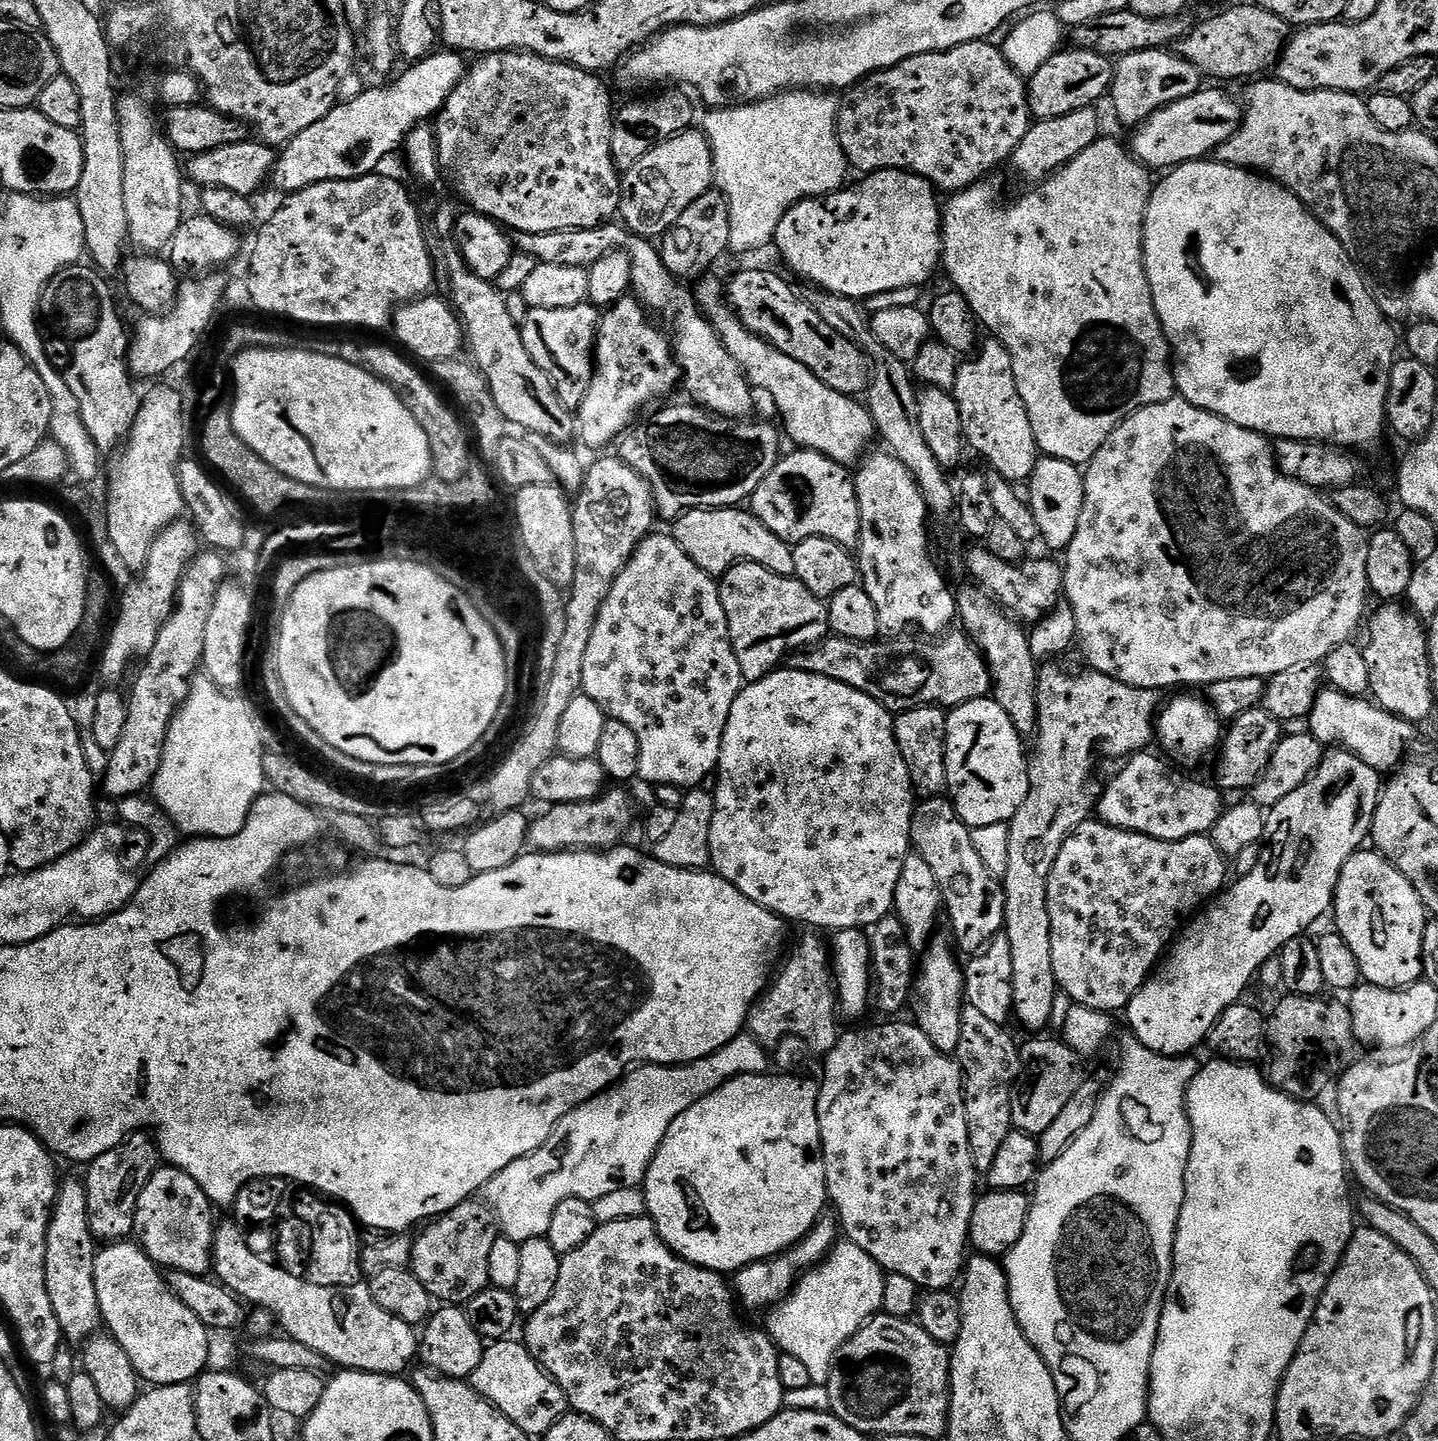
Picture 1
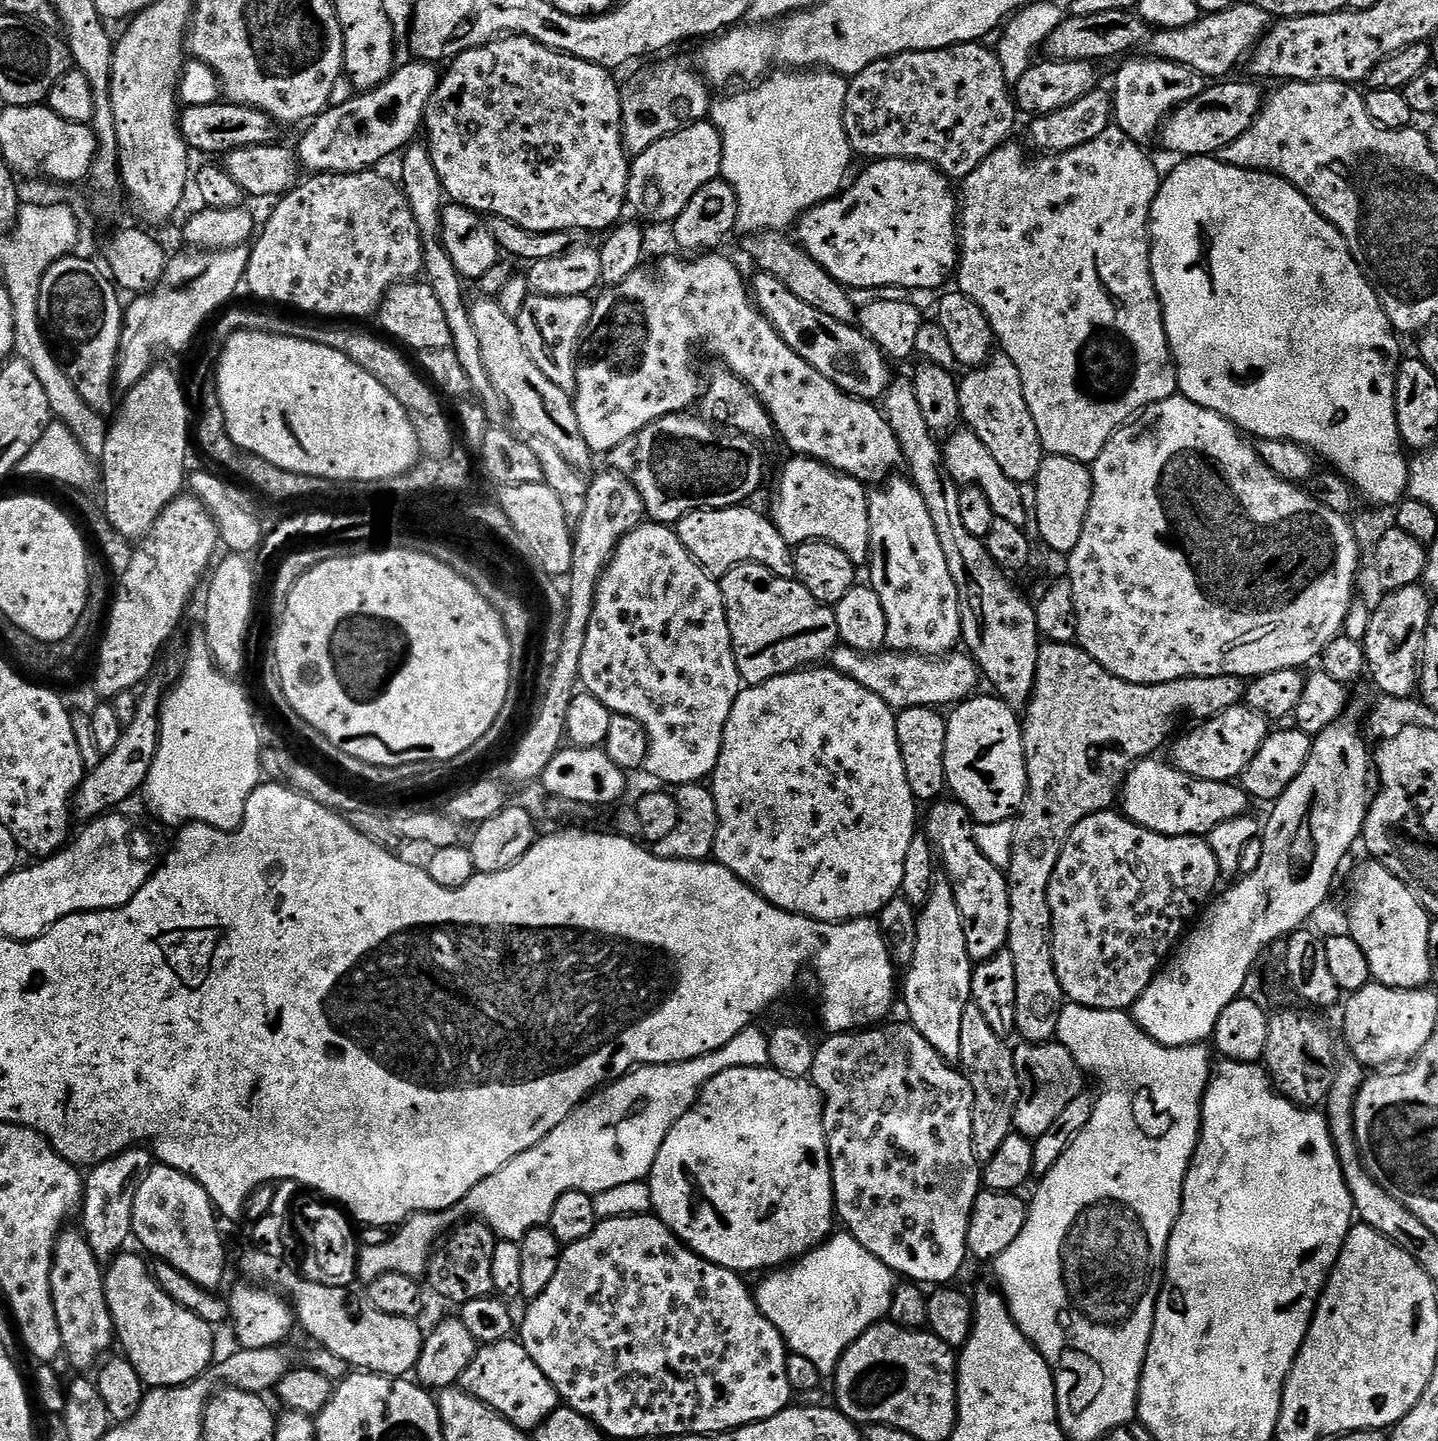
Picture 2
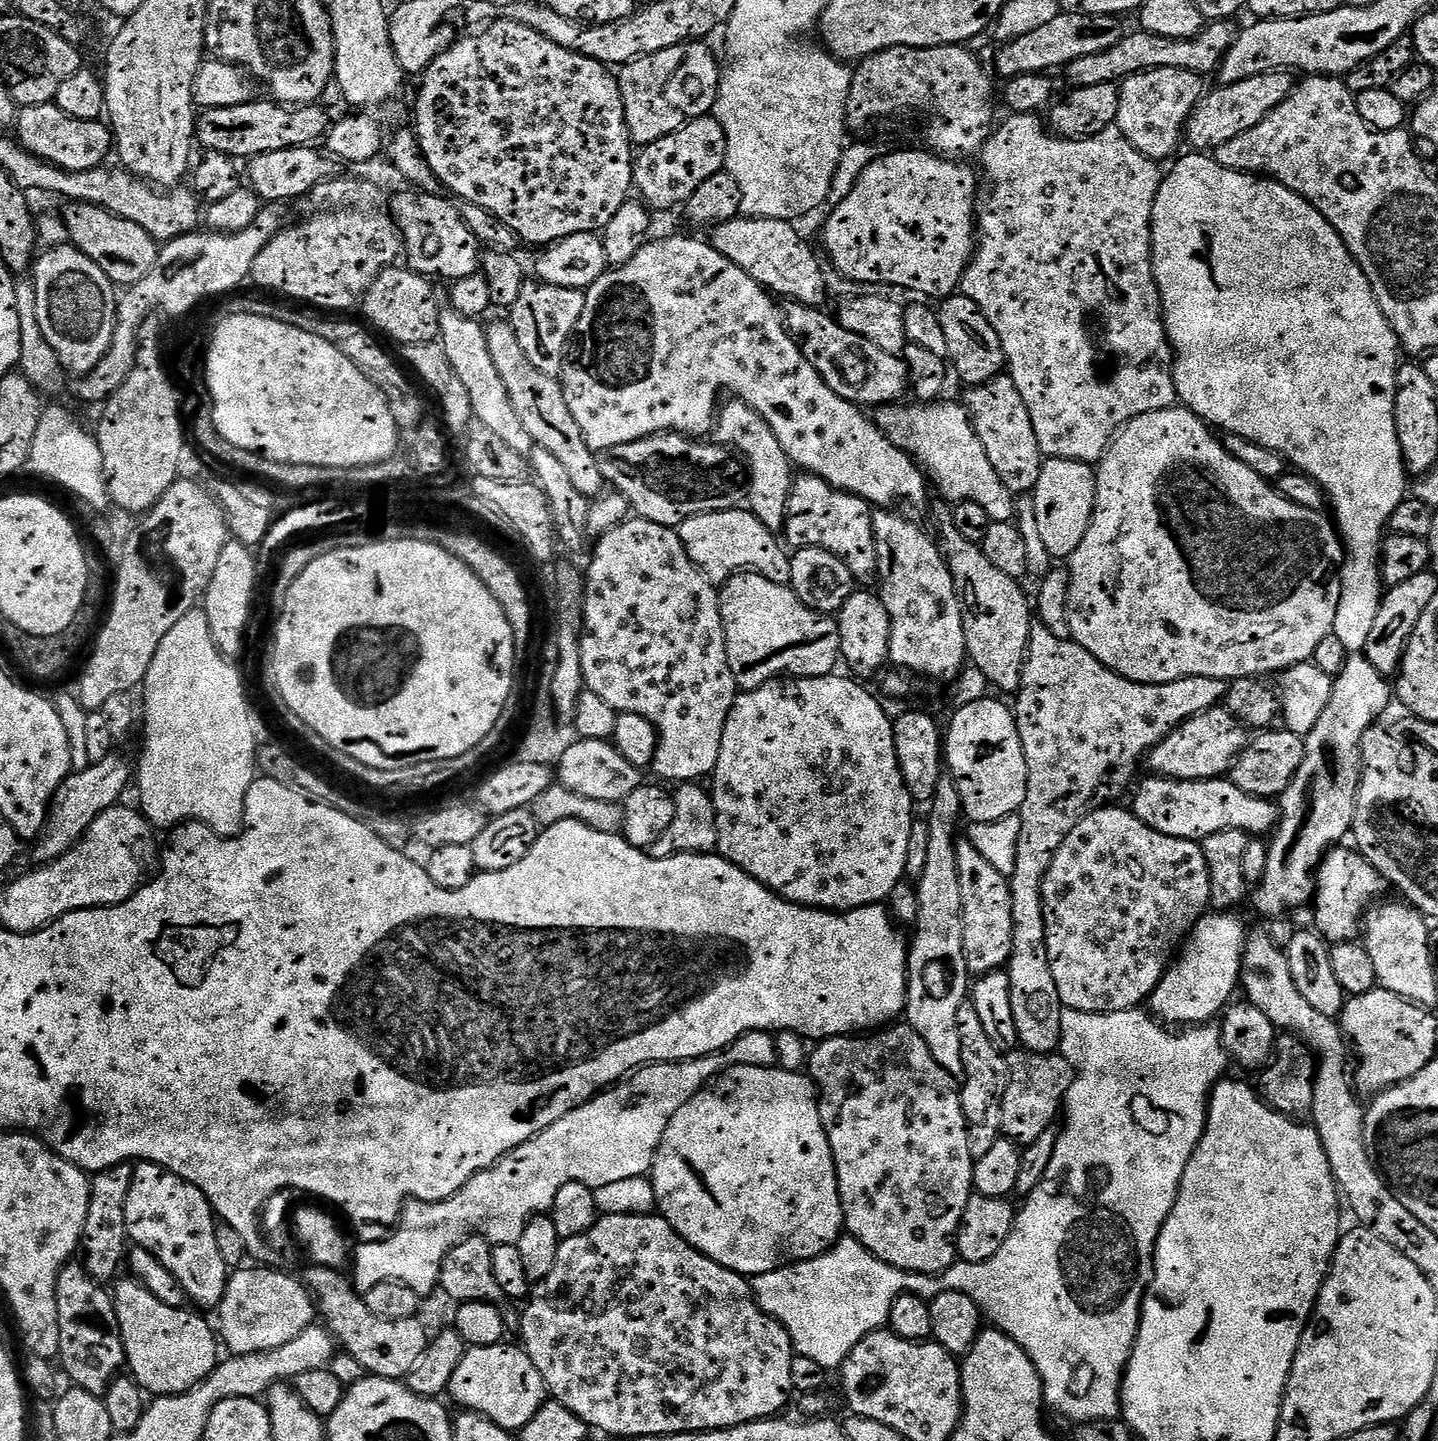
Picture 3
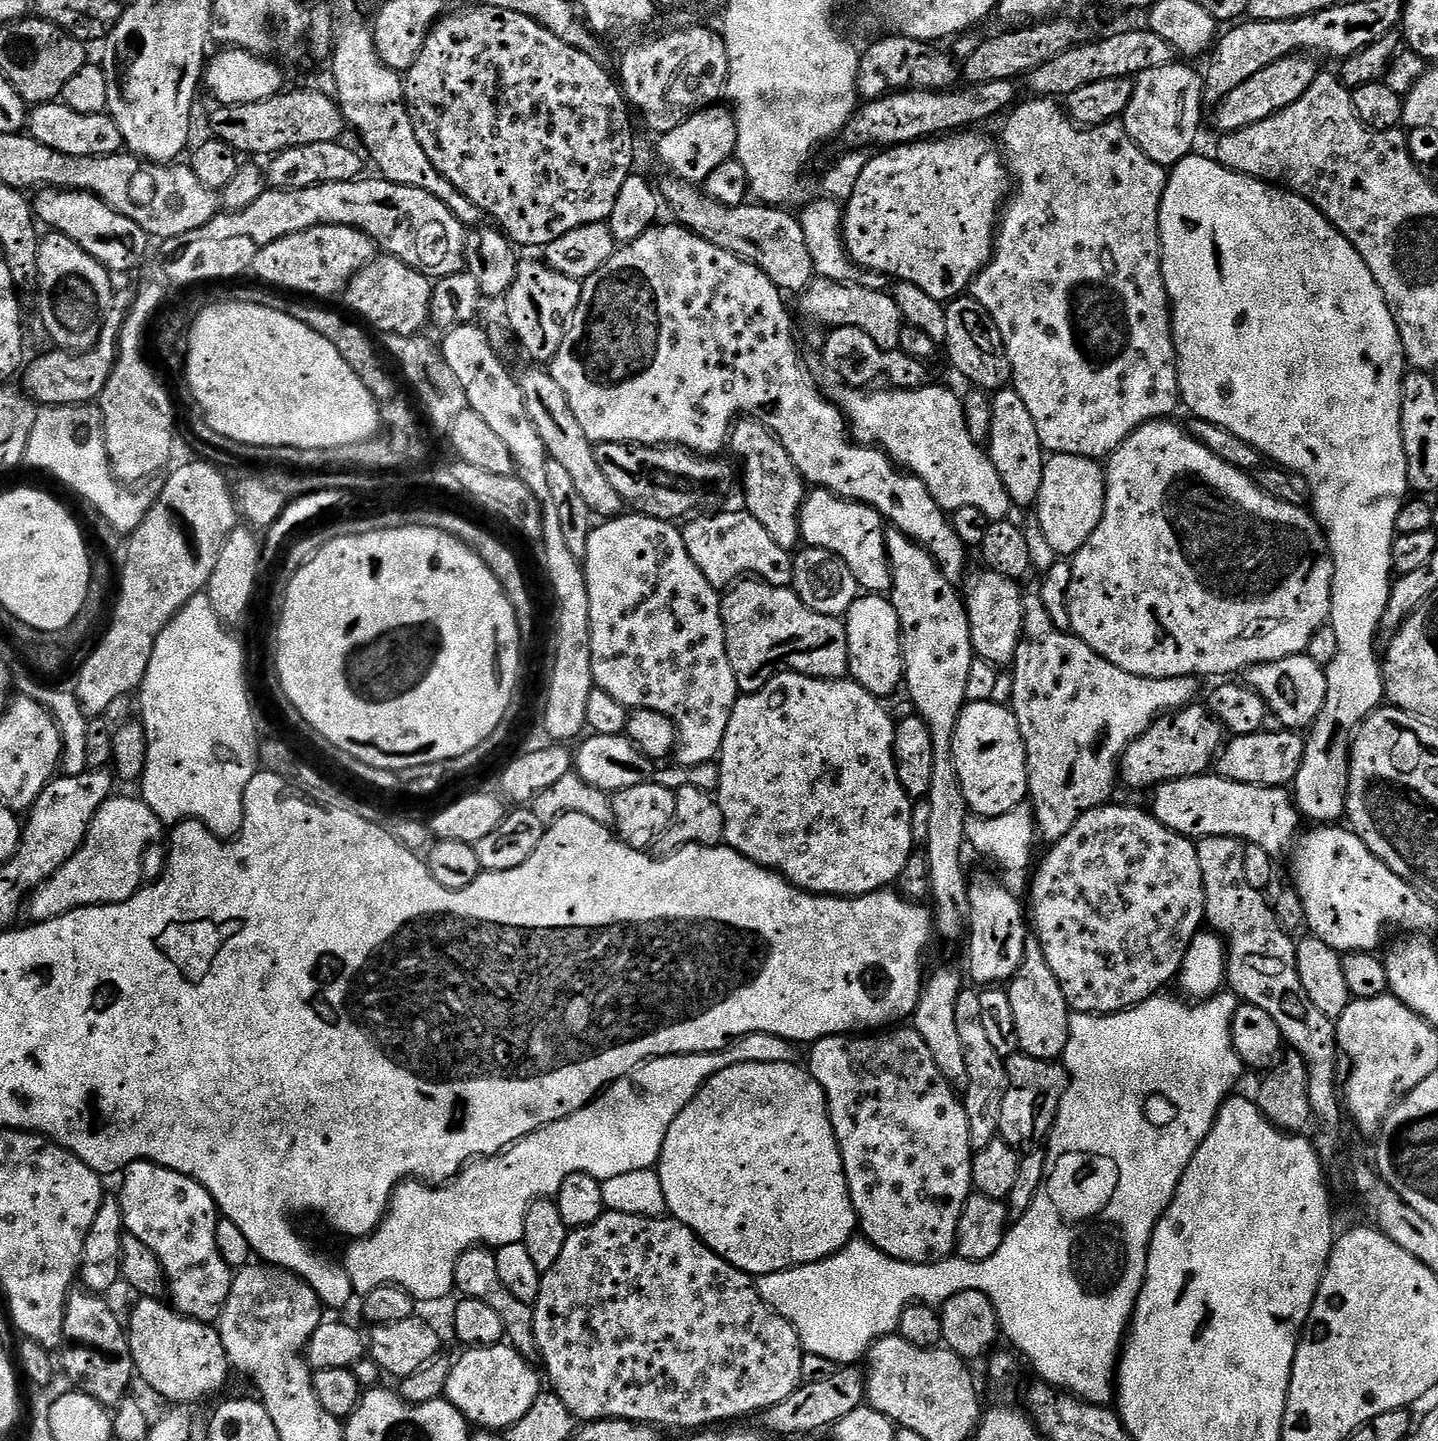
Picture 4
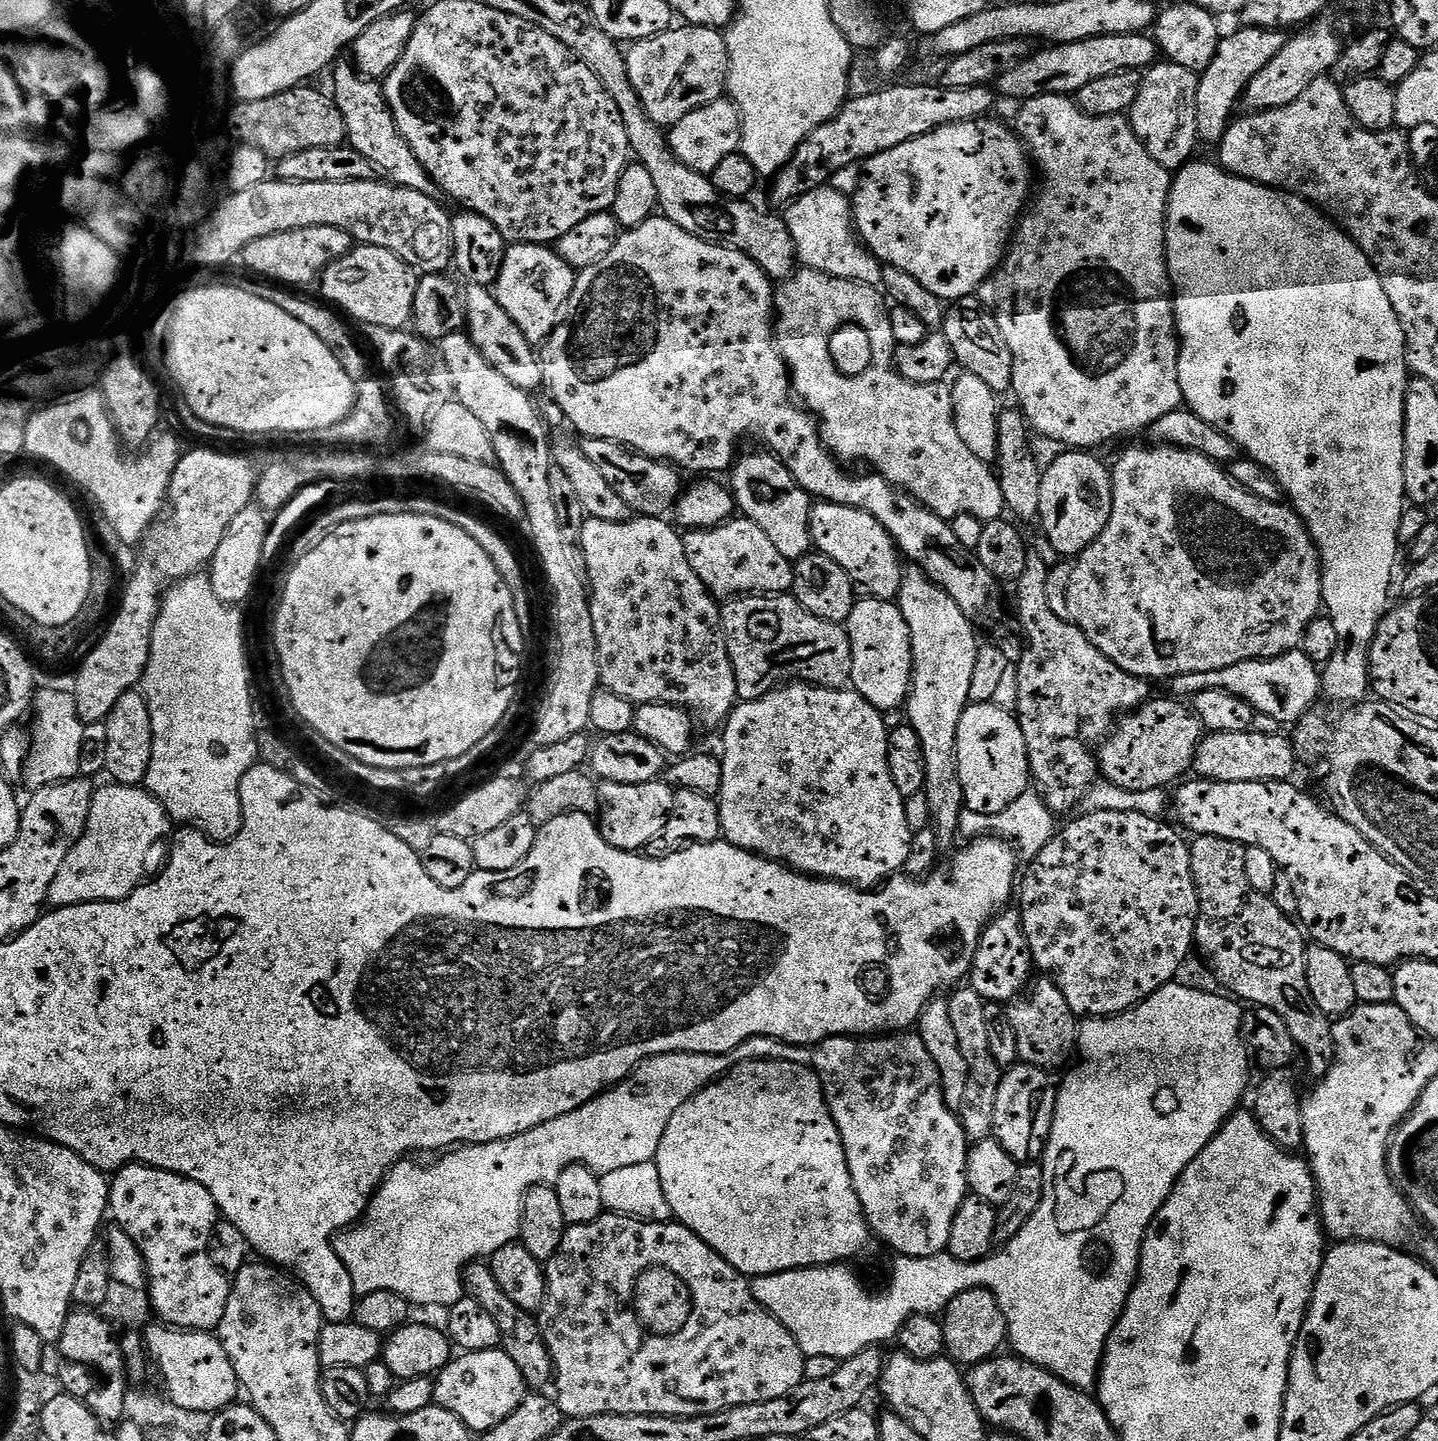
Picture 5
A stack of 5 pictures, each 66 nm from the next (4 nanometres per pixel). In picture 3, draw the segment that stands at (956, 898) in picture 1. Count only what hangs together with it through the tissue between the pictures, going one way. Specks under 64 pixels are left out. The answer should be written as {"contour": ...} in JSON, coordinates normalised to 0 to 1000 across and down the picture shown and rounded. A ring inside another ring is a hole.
{"contour":[[[672,582],[665,586],[666,593],[666,612],[669,615],[669,634],[670,635],[670,661],[672,670],[677,678],[686,675],[695,675],[700,670],[705,659],[705,634],[702,626],[701,609],[694,607]]]}

